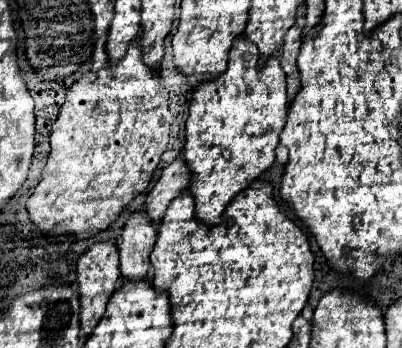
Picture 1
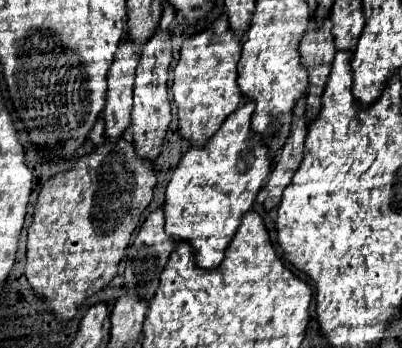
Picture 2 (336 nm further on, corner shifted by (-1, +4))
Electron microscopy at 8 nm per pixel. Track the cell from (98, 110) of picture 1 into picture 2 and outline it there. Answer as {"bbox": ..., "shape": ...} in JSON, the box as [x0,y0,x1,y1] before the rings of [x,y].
{"bbox":[26,135,156,321],"shape":[[[124,135],[118,137],[116,143],[104,139],[104,143],[92,153],[78,157],[74,167],[50,177],[44,183],[34,205],[34,221],[28,227],[26,279],[36,295],[50,301],[50,311],[54,311],[62,321],[72,319],[86,297],[94,295],[112,281],[124,251],[130,245],[130,237],[140,223],[140,215],[152,201],[154,185],[156,175],[152,161],[138,157],[134,141],[128,141]]]}

